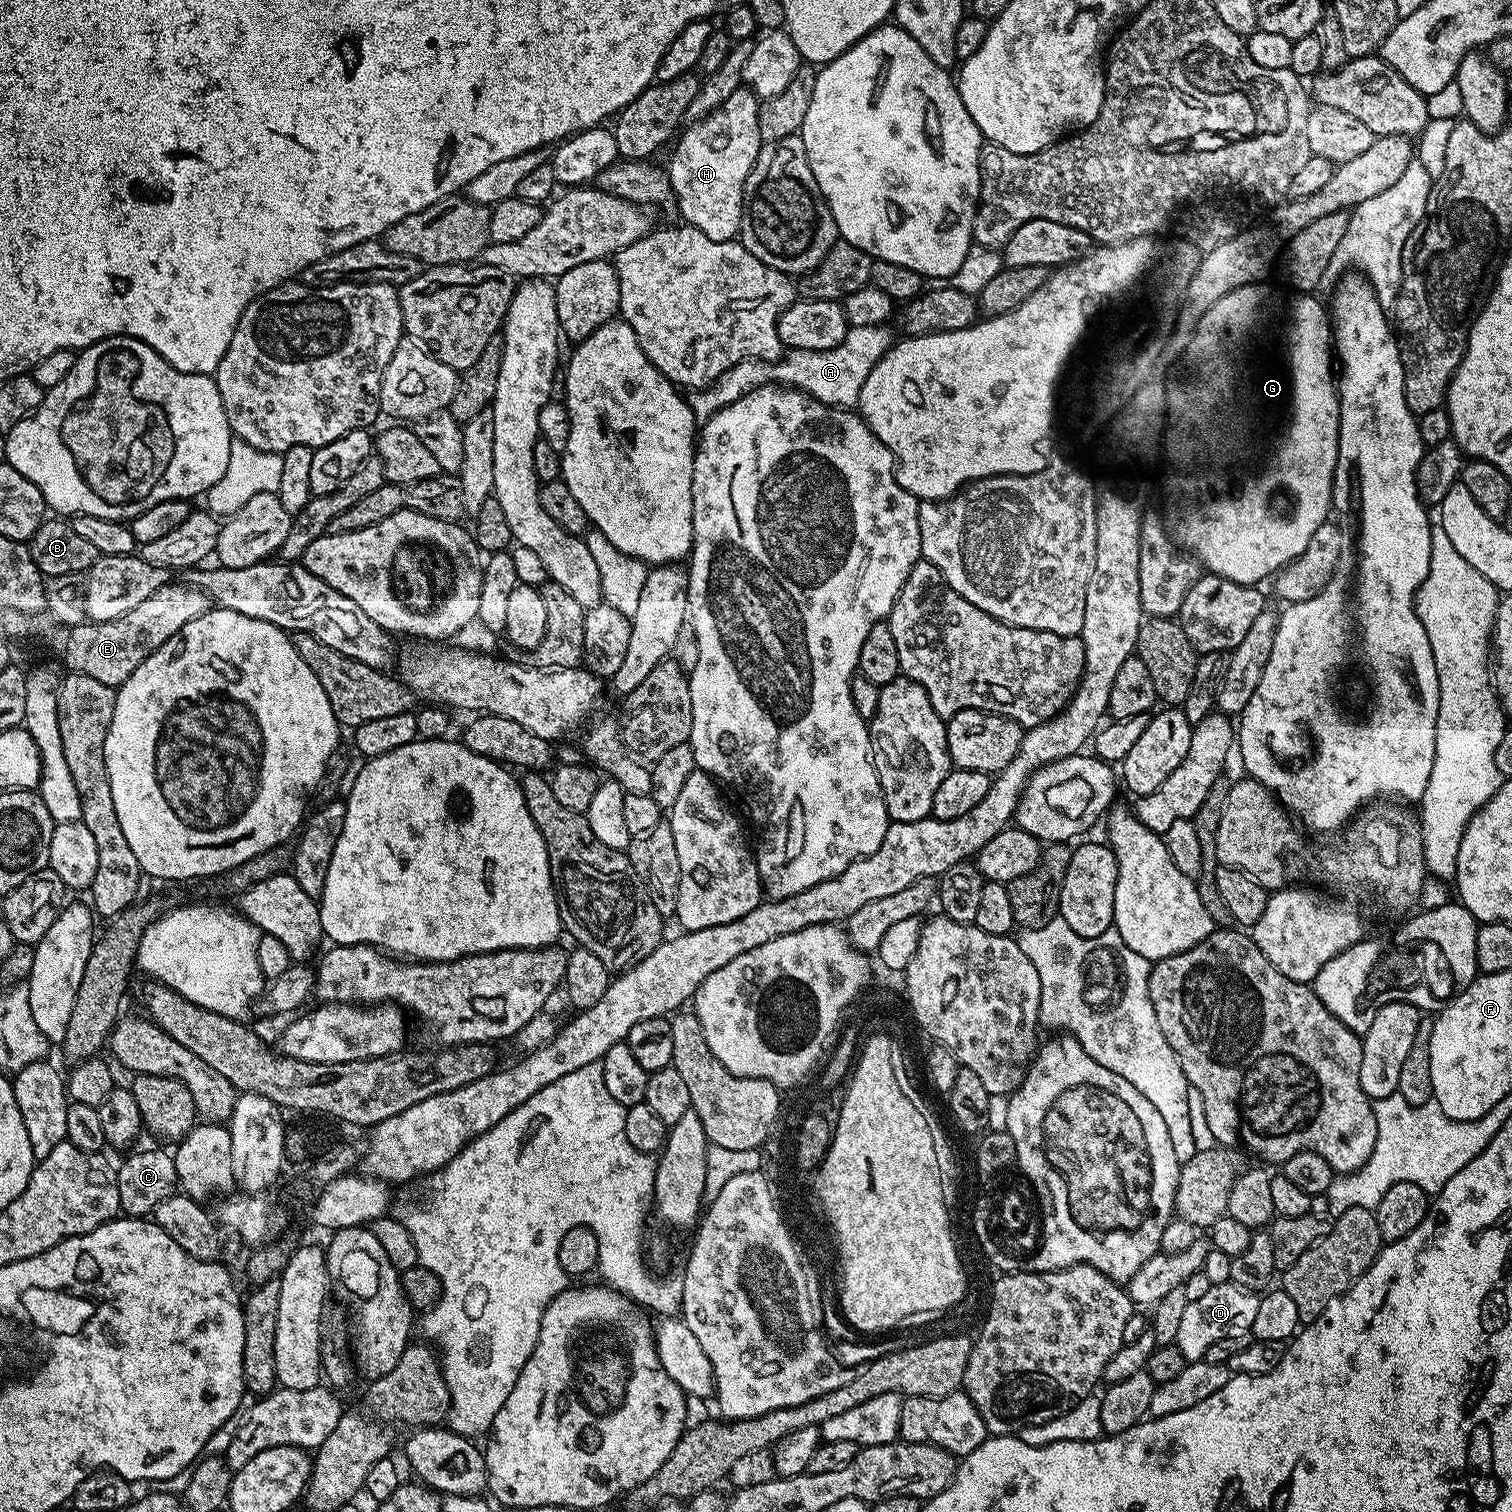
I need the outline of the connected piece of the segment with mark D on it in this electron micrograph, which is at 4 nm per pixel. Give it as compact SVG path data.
M1234 1283L1213 1284L1202 1298L1188 1301L1186 1310L1182 1313L1182 1322L1178 1329L1175 1345L1188 1361L1203 1360L1215 1344L1223 1340L1232 1340L1235 1336L1248 1336L1254 1326L1254 1318L1258 1315L1260 1296L1248 1292Z

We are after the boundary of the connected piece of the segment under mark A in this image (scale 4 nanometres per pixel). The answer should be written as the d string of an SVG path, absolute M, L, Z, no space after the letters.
M858 326L849 328L846 338L830 350L788 350L779 360L743 360L726 370L708 387L693 391L690 396L692 413L697 421L709 420L718 410L738 402L746 394L759 388L779 386L806 393L809 398L829 408L851 409L859 405L862 386L870 378L870 370L894 343L891 327Z

